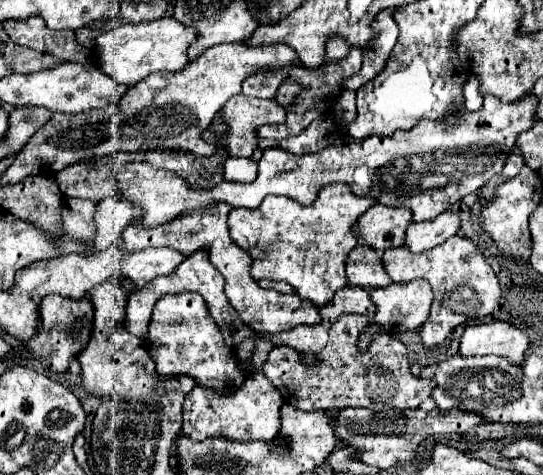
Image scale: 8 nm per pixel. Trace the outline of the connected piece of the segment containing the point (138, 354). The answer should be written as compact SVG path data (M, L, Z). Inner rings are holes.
M119 276L107 278L103 284L95 286L91 290L91 302L95 306L95 322L93 322L93 334L85 350L79 354L79 362L83 366L83 384L85 390L93 396L123 396L123 398L135 398L135 396L151 396L151 394L163 394L163 392L191 392L191 388L197 386L197 380L193 376L181 376L177 380L161 380L155 362L151 360L147 352L145 340L129 334L123 326L125 322L125 306L127 306L127 294L123 292Z

